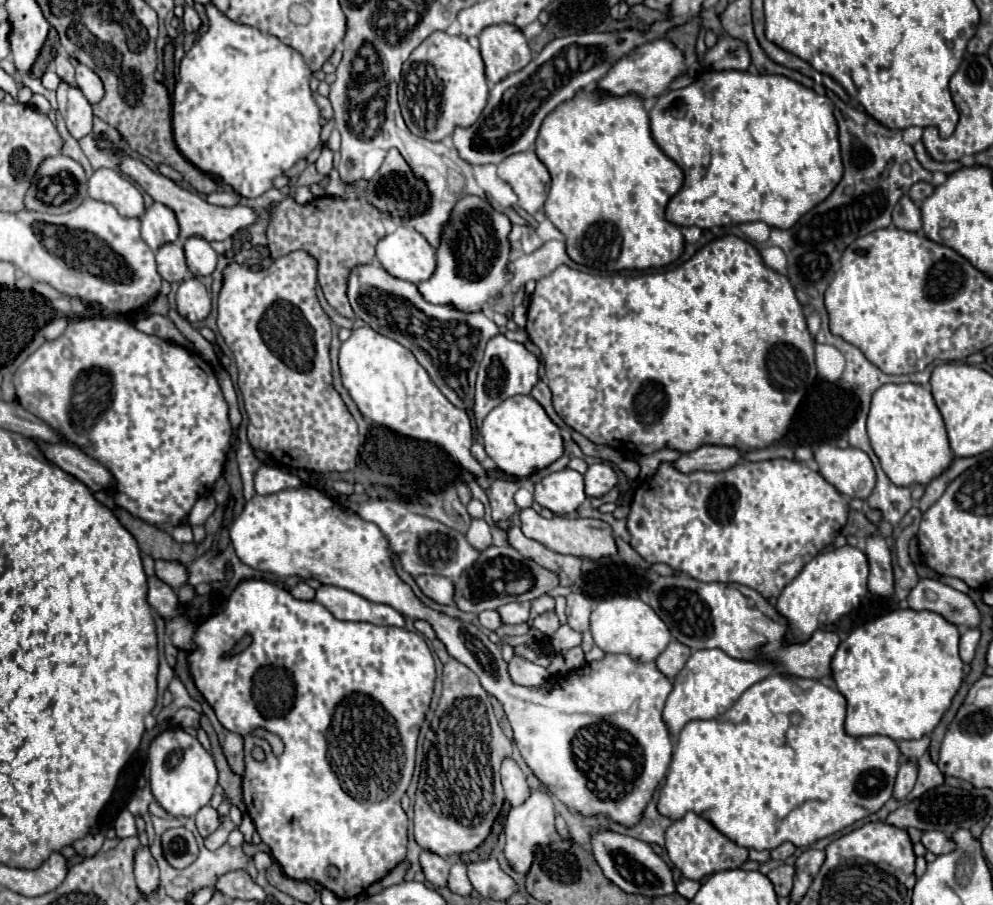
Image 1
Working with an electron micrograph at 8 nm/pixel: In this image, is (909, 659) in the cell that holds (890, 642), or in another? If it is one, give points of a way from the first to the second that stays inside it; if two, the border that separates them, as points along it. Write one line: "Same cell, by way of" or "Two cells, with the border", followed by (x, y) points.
Same cell, by way of (896, 655)

